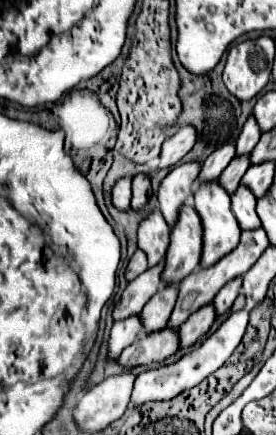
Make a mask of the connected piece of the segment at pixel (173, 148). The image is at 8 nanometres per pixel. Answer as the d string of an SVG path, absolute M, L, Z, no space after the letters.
M193 126L179 128L171 138L167 138L163 142L159 168L169 168L169 166L177 164L193 148L195 140L197 140L197 130Z

